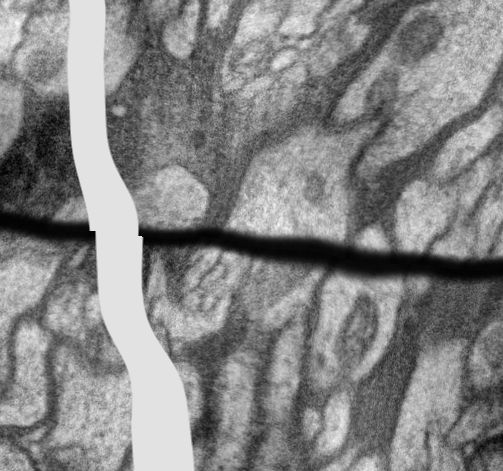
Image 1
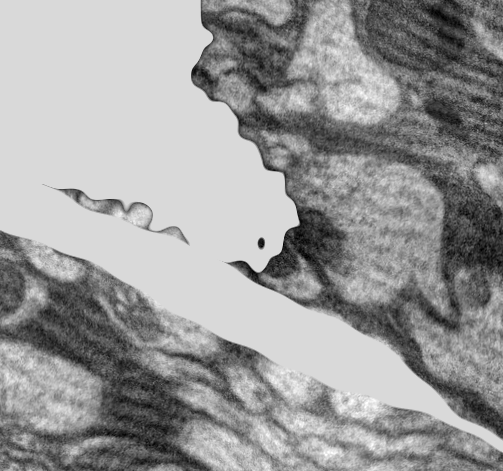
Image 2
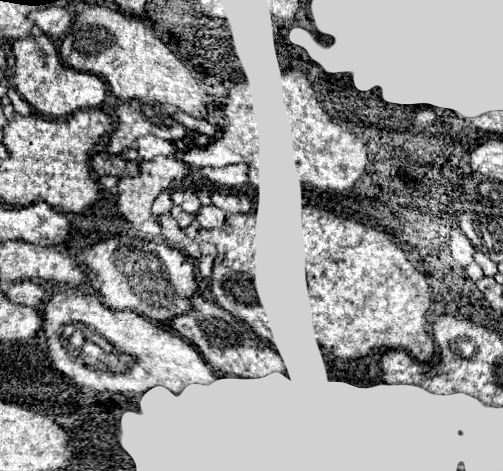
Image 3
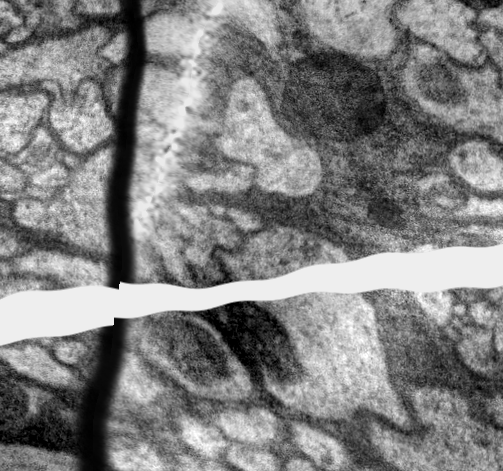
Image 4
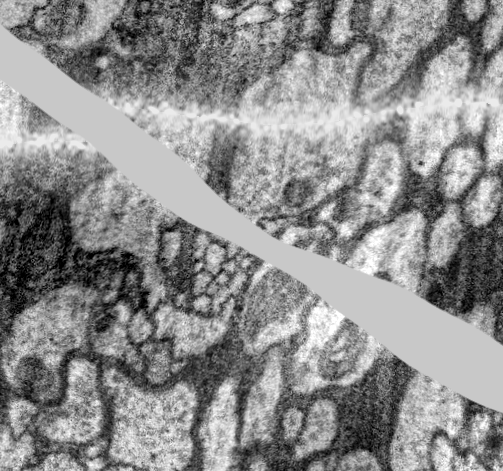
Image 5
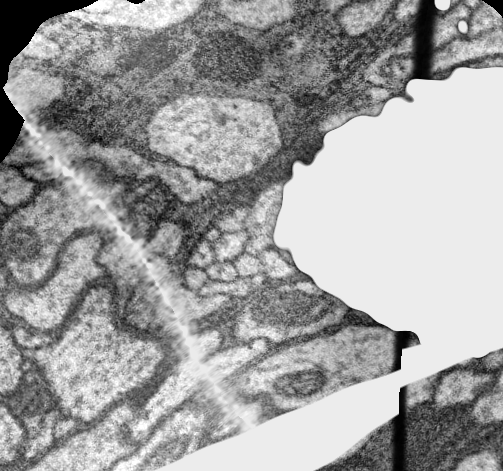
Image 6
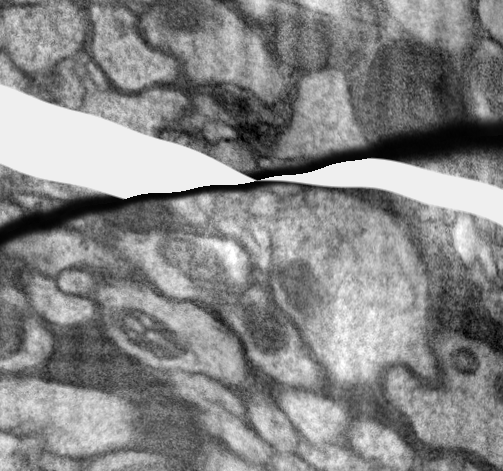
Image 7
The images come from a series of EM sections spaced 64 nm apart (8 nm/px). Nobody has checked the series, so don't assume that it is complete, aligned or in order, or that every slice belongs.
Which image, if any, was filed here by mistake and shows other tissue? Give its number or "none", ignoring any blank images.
none

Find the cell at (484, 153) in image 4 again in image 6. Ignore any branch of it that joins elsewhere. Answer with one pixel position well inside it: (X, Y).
(359, 18)

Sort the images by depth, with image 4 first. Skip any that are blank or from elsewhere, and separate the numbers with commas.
4, 2, 7, 3, 5, 1, 6

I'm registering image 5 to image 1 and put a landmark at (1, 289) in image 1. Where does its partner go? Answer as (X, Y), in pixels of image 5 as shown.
(41, 334)

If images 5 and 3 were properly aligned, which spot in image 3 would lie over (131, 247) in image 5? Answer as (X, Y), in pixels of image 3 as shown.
(227, 137)

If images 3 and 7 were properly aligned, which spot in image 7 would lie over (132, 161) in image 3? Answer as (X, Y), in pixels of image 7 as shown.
(194, 139)

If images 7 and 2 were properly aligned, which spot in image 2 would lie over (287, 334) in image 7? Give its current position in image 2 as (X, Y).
(297, 262)

